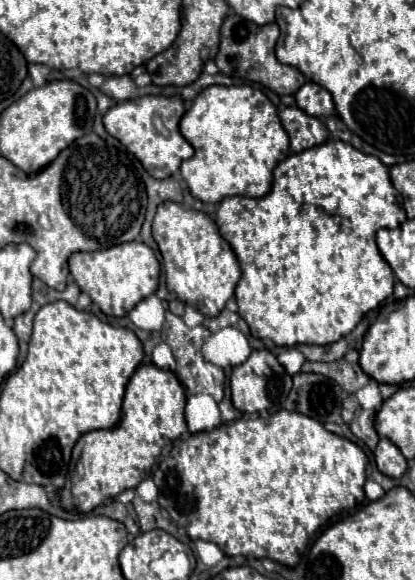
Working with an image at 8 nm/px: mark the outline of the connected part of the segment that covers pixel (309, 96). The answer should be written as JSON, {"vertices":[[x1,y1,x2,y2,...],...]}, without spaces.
{"vertices":[[315,82,303,84,299,88,299,92,295,94,295,100,303,112,307,112,315,118,325,118,335,112,335,104,333,104,331,94]]}

